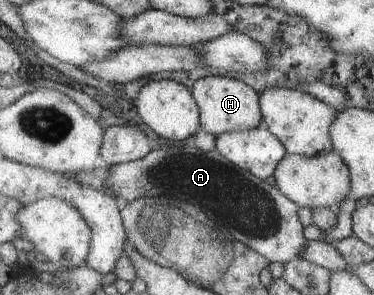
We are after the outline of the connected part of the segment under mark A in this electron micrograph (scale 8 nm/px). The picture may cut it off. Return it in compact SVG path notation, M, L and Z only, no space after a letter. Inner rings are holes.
M185 141L183 147L161 146L151 151L145 157L117 165L108 166L109 179L107 179L107 193L115 199L123 198L128 203L143 199L143 197L168 197L177 199L183 203L193 204L199 207L199 211L206 215L217 227L225 228L227 233L249 249L264 257L268 262L277 261L285 263L293 257L297 257L305 247L303 237L304 227L297 219L298 205L287 199L274 186L265 180L251 175L249 171L239 169L232 162L228 162L217 150L201 151L197 146L189 147L189 141Z

